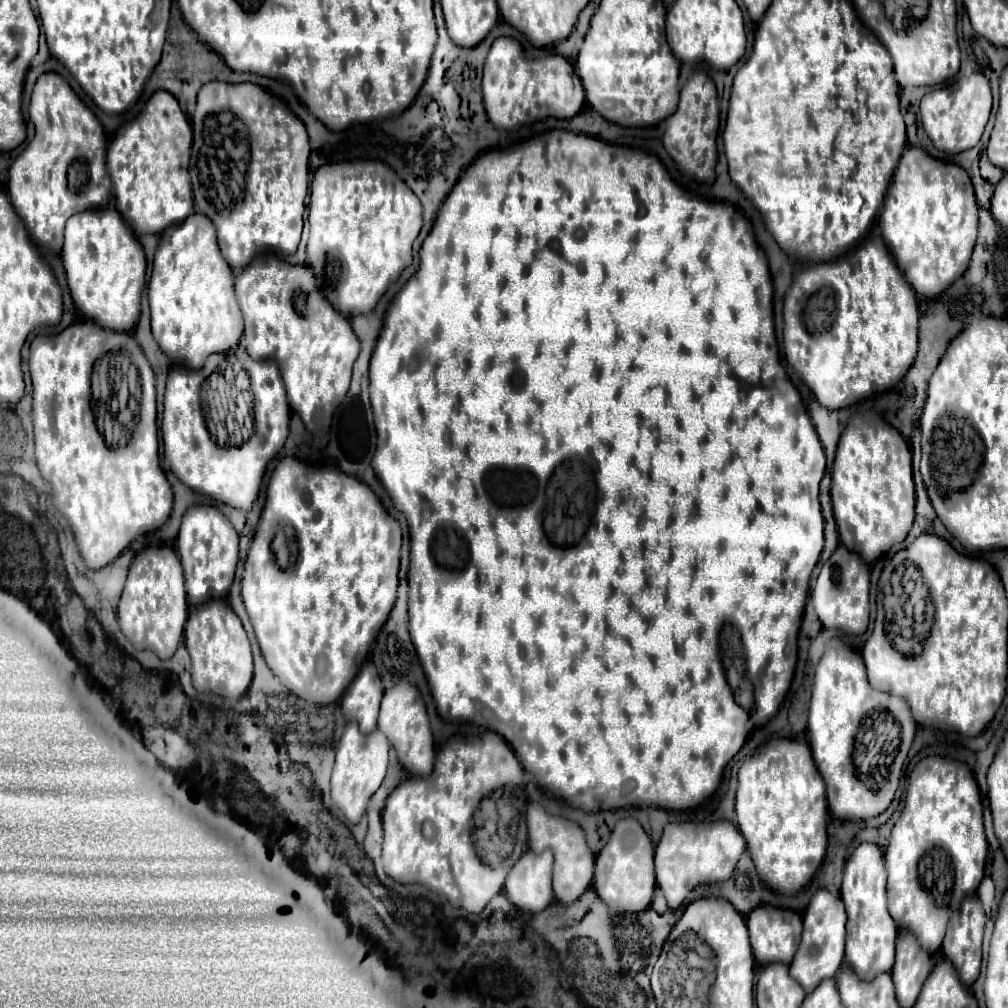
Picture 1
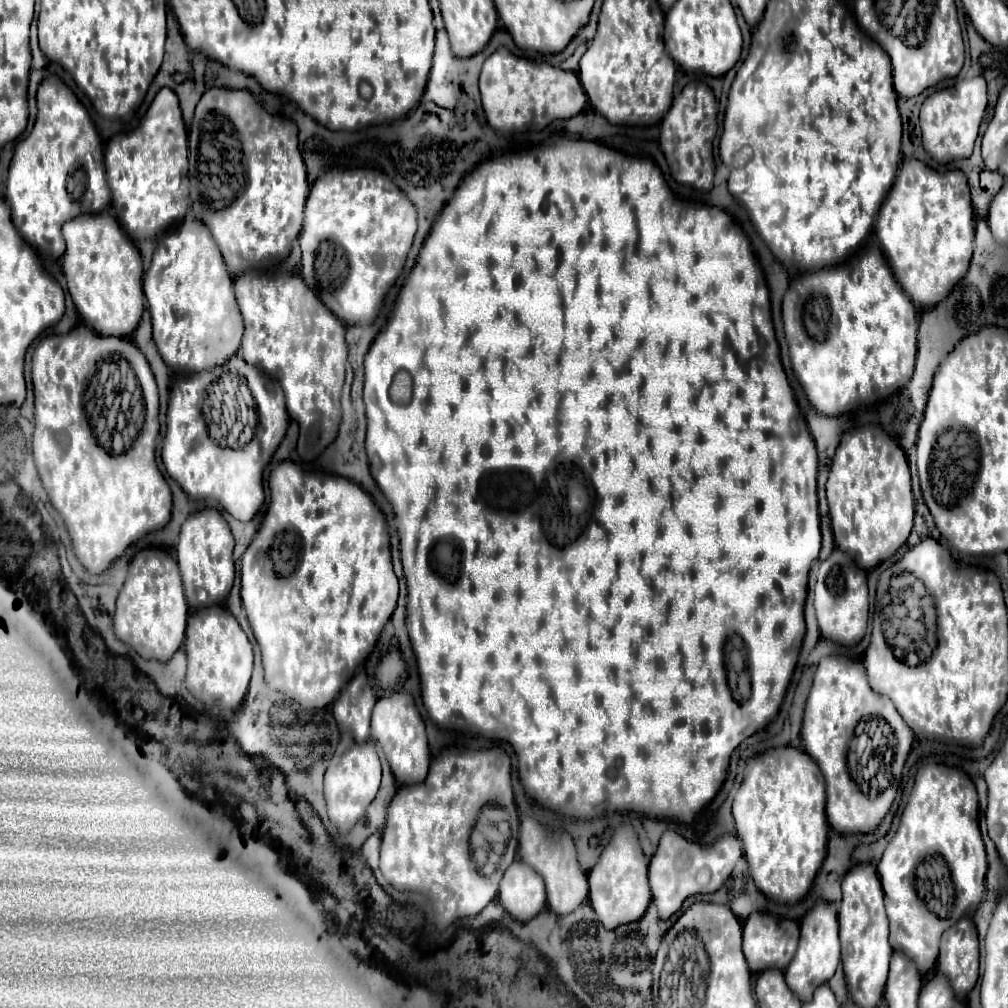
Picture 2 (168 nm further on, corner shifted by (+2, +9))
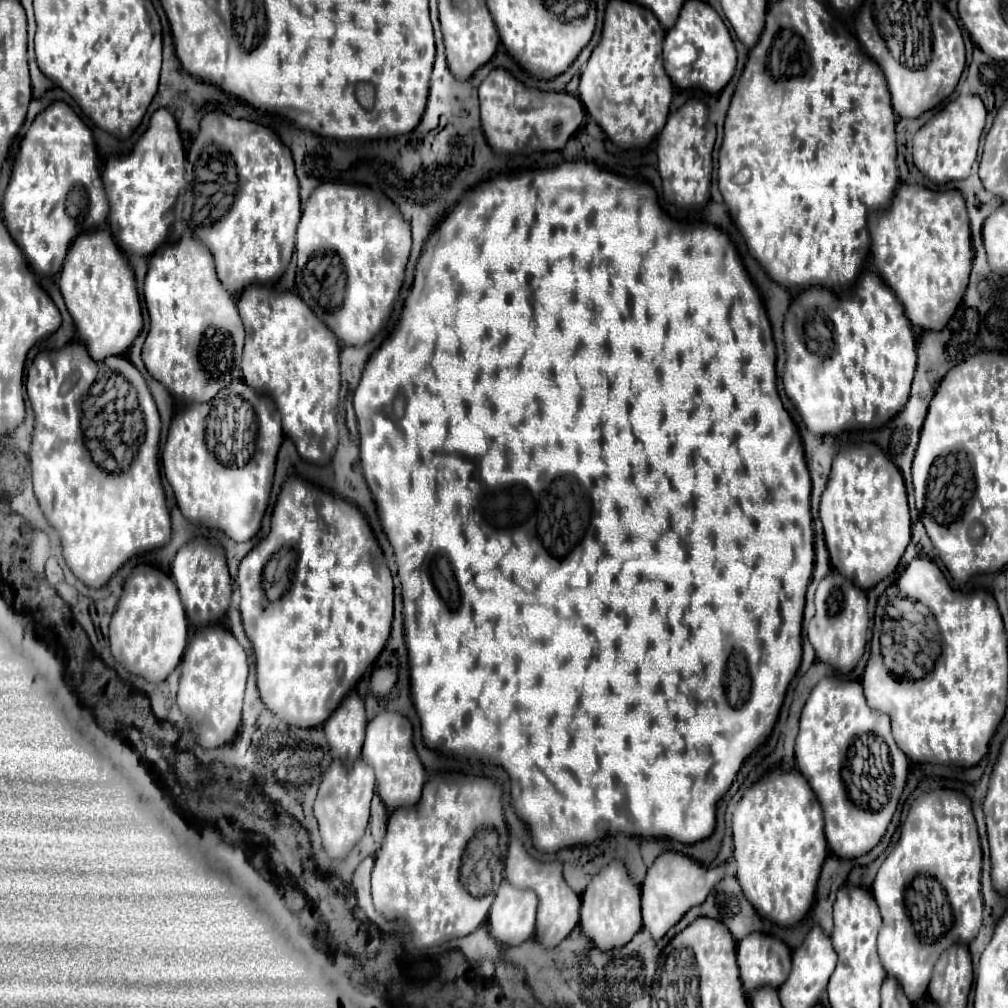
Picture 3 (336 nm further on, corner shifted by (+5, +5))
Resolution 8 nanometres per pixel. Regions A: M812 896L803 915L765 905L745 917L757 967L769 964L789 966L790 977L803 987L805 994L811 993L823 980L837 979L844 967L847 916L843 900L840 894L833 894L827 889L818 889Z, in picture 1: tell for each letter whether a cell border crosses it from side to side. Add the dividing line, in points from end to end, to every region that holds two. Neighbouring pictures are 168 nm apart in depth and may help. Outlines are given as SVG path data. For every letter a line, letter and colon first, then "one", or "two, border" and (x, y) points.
A: two, border (802, 915), (801, 938), (789, 965)

